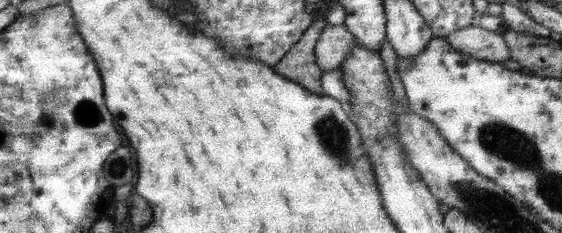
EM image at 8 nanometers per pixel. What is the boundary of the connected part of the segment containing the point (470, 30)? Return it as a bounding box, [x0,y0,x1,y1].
[443,25,510,63]

